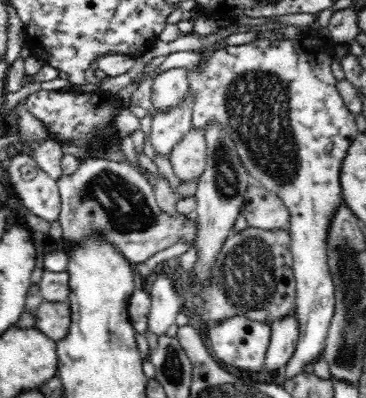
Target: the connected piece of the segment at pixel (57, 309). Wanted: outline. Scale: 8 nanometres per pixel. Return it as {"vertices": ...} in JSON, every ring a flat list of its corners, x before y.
{"vertices":[[43,301,39,304,35,317,35,326,49,339,57,342,67,335,71,323,71,310,67,301]]}

